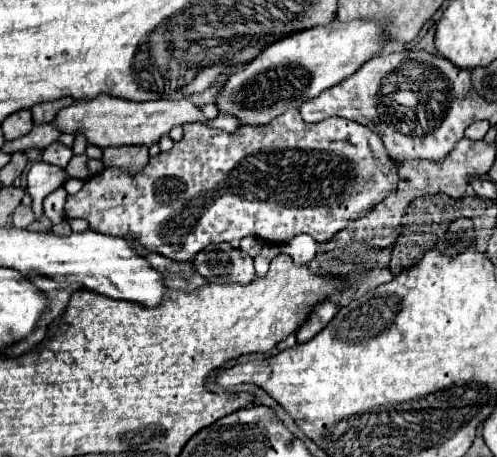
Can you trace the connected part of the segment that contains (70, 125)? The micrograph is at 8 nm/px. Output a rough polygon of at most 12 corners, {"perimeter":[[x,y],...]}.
{"perimeter":[[81,99],[63,133],[99,147],[151,147],[173,127],[207,125],[189,99]]}

